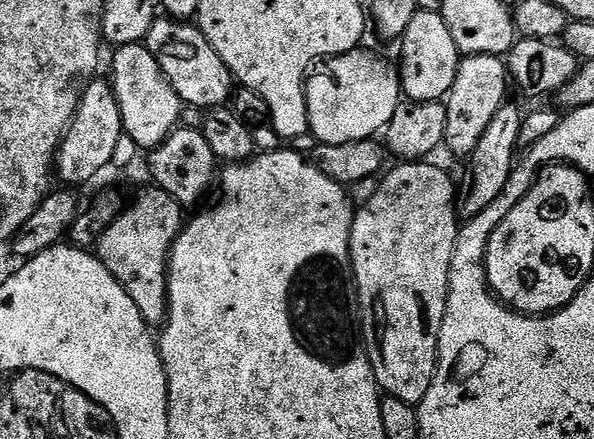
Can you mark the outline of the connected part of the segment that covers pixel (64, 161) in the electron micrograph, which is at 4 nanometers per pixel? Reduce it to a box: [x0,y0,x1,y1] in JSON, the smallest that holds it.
[55,77,123,188]

